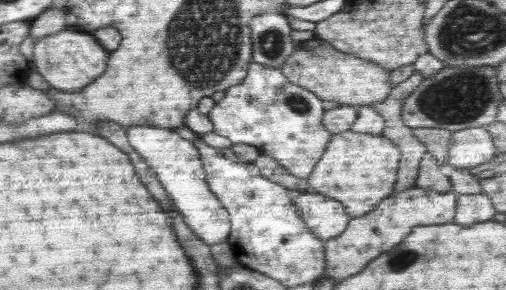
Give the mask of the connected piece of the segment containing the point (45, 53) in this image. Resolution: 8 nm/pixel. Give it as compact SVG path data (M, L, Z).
M60 31L55 35L42 37L34 41L33 60L31 66L37 68L37 72L44 77L52 88L61 91L72 92L90 85L96 77L100 77L106 69L108 55L92 37L92 33L83 31Z

